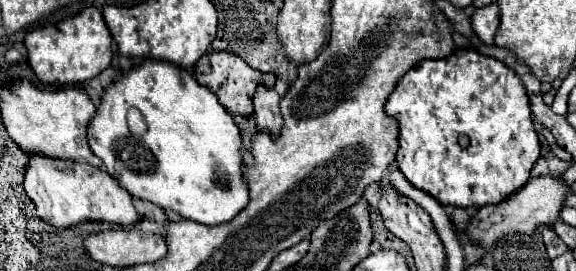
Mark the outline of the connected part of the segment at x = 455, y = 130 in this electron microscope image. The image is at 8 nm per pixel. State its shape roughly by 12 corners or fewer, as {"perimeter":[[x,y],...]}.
{"perimeter":[[473,48],[389,94],[399,170],[497,204],[541,156],[523,82]]}

